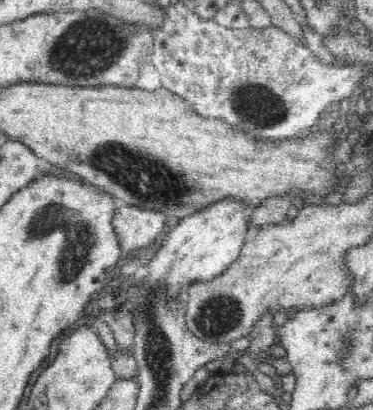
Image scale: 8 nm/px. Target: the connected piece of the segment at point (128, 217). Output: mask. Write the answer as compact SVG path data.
M115 200L114 204L116 210L113 214L112 224L113 228L115 228L115 234L117 234L117 240L119 240L119 246L121 246L123 255L129 256L150 247L155 243L157 235L166 229L166 215L160 211L141 209L121 200Z

